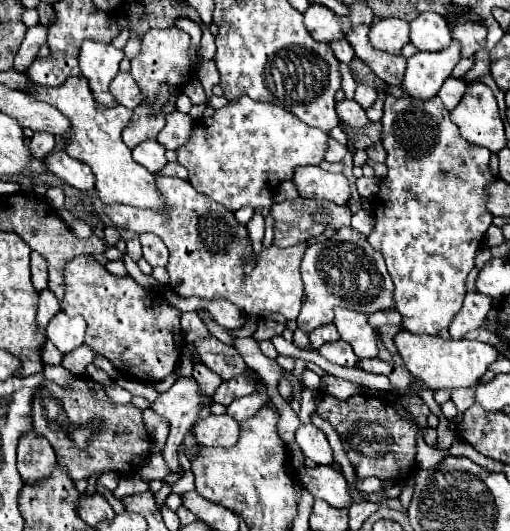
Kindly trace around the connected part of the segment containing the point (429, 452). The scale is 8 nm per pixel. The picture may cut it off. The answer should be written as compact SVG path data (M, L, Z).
M418 427L416 463L419 469L432 469L437 467L441 461L449 455L448 450L439 450L425 443L423 434Z

